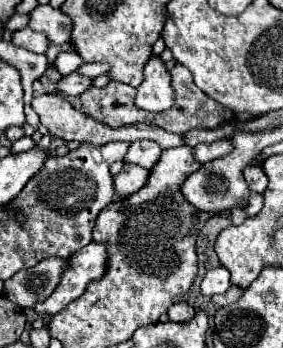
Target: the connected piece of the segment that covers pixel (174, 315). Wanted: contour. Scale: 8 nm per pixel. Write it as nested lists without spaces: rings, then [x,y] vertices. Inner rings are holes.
[[[175,303],[171,309],[169,309],[169,319],[173,323],[185,323],[185,321],[191,321],[195,317],[195,309],[187,303]]]

